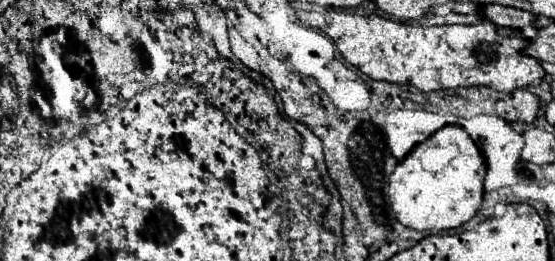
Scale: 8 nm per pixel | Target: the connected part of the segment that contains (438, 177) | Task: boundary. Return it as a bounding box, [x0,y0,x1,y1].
[389,126,485,230]

